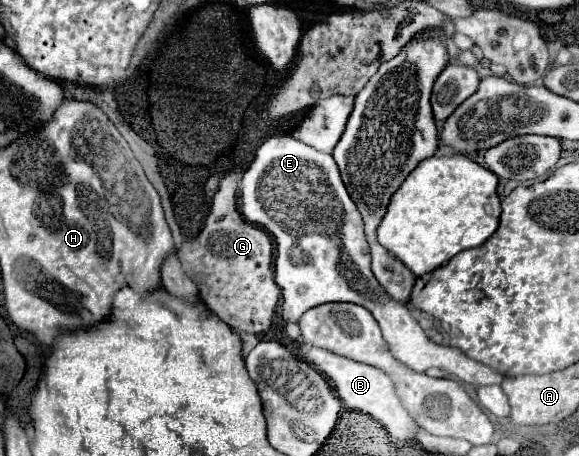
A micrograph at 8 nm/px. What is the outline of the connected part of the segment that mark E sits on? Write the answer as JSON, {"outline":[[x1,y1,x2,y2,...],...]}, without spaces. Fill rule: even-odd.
{"outline":[[272,135,268,141,264,141,250,167,244,171,244,179,240,185,240,195,242,195,242,215,246,221,266,227,278,243,278,257,276,257,276,283,282,289,282,317,286,323,298,323,304,311,322,305,322,303,332,303,332,301,350,301,366,307,374,319,378,321,382,329,382,337,394,355,396,361,406,365,408,369,416,373,424,373,430,367,444,369,450,375,462,377,462,381,480,387,480,385,500,385,502,375,482,363,472,361,470,357,464,357,458,349,452,347,442,347,432,343,418,321,410,315,410,309,406,303,394,301,386,295,382,285,378,285,376,277,370,271,370,251,364,239,364,229,362,229,362,217,356,209,356,205,350,201,350,195,346,193,346,187,340,179,338,167,328,153,320,153,314,147,290,137,290,135]]}

